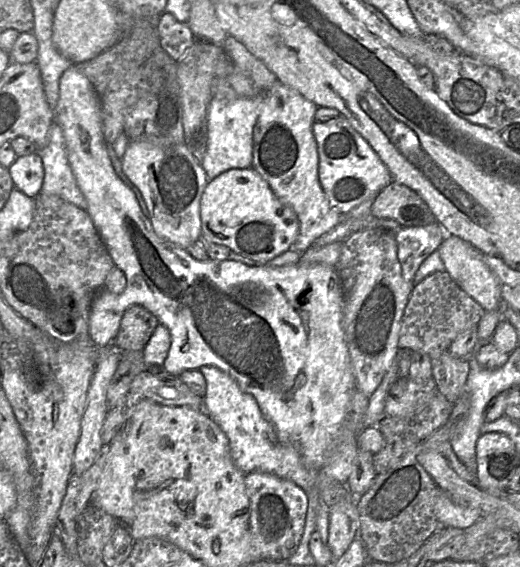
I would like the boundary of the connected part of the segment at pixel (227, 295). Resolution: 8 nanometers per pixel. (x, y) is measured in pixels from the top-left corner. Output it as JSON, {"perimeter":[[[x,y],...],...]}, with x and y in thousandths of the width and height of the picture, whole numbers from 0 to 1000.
{"perimeter":[[[137,115],[115,136],[112,182],[102,198],[102,206],[104,215],[110,217],[121,231],[133,289],[148,326],[167,356],[167,367],[163,370],[175,383],[221,467],[238,478],[244,490],[244,503],[235,517],[215,517],[204,508],[198,508],[183,522],[173,549],[171,587],[175,600],[190,610],[215,608],[229,584],[238,550],[258,536],[275,540],[296,554],[310,571],[325,580],[329,607],[313,642],[313,649],[321,656],[344,663],[352,654],[377,653],[394,644],[412,646],[435,656],[450,668],[467,691],[490,702],[508,734],[525,748],[533,769],[540,778],[571,785],[579,795],[583,811],[594,825],[606,829],[621,825],[633,815],[638,774],[642,774],[644,764],[662,744],[677,693],[683,688],[681,661],[656,571],[662,517],[646,473],[625,466],[588,466],[581,462],[540,471],[487,471],[446,459],[412,459],[402,455],[400,459],[387,460],[375,457],[358,439],[315,423],[300,413],[287,383],[273,374],[258,339],[221,303],[208,272],[208,254],[198,238],[196,187],[190,168],[173,141],[146,115]]]}

